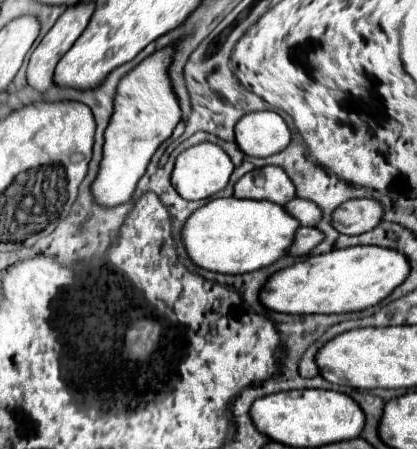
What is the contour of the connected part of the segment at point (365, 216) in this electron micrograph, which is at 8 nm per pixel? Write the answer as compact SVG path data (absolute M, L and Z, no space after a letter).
M368 198L348 200L340 204L332 214L332 226L340 234L364 234L382 220L382 204Z

